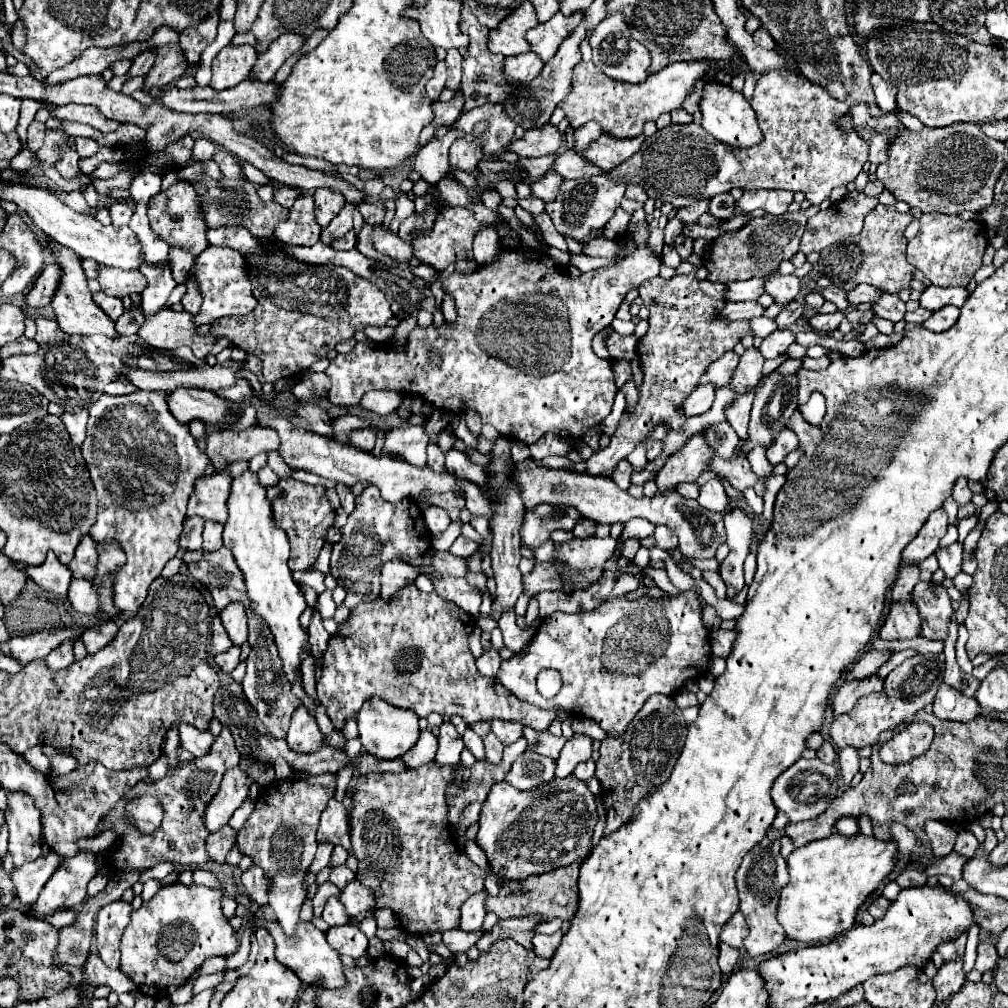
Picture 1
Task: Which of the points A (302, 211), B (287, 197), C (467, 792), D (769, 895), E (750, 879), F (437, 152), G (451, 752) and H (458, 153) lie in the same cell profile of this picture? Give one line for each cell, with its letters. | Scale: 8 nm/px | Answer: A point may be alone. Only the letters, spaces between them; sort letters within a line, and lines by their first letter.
A
B
C
D E
F
G
H

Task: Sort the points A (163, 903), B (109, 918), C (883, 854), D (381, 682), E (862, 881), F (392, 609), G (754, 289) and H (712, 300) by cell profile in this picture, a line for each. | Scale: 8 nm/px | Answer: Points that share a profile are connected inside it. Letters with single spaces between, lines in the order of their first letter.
A
B
C E
D F
G
H

